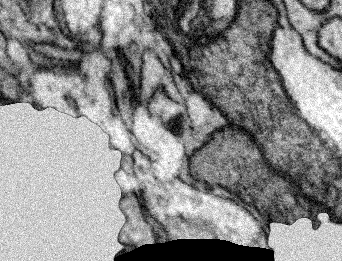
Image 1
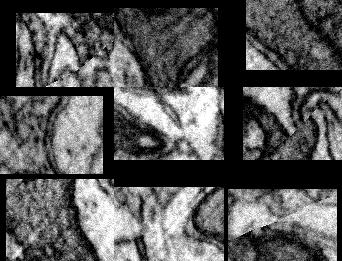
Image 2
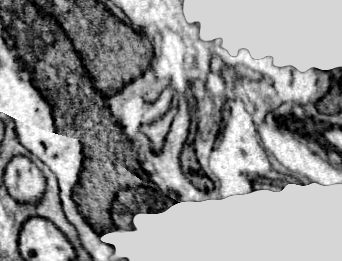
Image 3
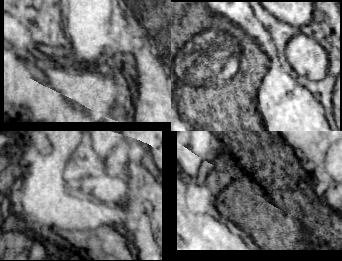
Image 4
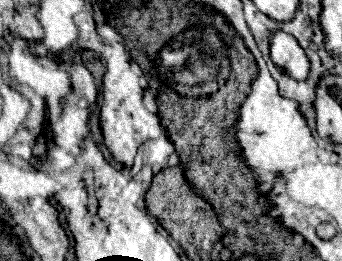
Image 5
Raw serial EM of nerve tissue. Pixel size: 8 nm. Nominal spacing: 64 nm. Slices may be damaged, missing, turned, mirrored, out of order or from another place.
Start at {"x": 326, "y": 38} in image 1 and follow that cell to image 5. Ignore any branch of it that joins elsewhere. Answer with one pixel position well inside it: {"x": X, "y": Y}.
{"x": 286, "y": 54}

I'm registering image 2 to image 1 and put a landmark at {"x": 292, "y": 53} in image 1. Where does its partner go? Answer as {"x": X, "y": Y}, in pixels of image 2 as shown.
{"x": 94, "y": 192}

